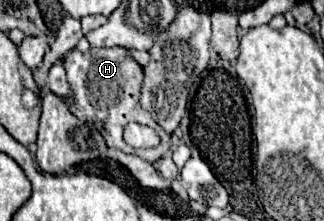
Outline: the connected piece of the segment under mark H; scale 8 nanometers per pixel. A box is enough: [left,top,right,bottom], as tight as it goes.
[63,46,173,162]

